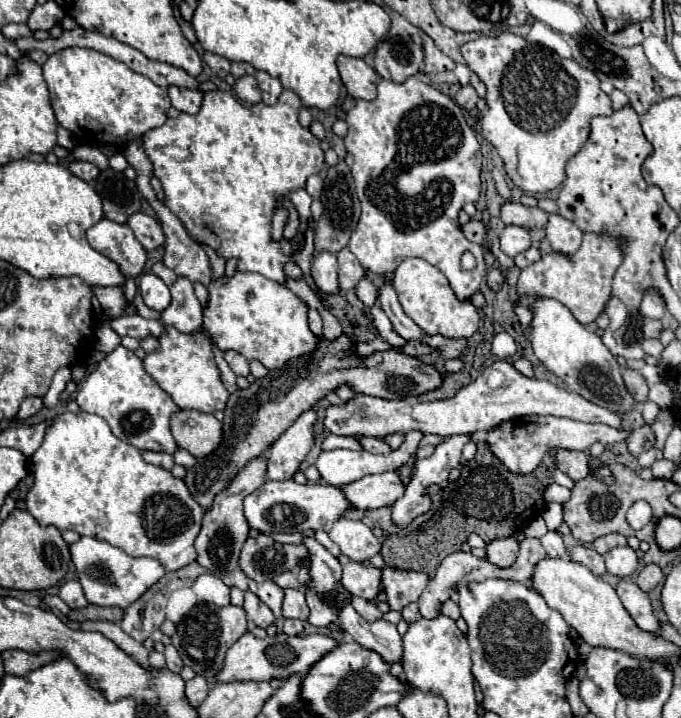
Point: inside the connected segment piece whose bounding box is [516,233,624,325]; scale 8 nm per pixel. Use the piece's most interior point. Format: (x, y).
(583, 282)

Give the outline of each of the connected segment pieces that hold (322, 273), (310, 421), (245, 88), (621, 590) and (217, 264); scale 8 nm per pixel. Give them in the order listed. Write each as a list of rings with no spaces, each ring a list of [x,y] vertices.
[[[328,251],[314,255],[312,277],[314,277],[318,289],[324,295],[338,293],[340,285],[338,285],[338,261],[336,261],[336,255],[328,253]]]
[[[316,409],[304,411],[268,449],[268,479],[292,479],[314,445]]]
[[[244,75],[244,77],[236,79],[234,93],[238,95],[238,99],[242,99],[246,103],[260,103],[262,101],[262,93],[260,93],[256,79],[252,75]]]
[[[622,579],[618,583],[616,591],[618,591],[618,597],[624,603],[626,611],[636,621],[636,625],[640,629],[644,629],[644,631],[658,633],[658,619],[654,617],[654,611],[652,611],[652,605],[650,605],[648,595],[636,583],[626,581],[626,579]]]
[[[202,245],[204,247],[204,251],[206,251],[206,255],[210,257],[210,261],[212,261],[212,269],[214,269],[214,273],[212,273],[212,277],[214,279],[218,279],[218,277],[222,277],[224,273],[224,261],[214,253],[214,249],[210,249],[210,247],[206,247],[206,245]]]

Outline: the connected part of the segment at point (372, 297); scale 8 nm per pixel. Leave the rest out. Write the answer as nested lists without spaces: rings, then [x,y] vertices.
[[[366,277],[358,283],[358,287],[356,287],[356,295],[358,295],[358,299],[364,301],[368,307],[372,307],[374,301],[376,301],[376,289],[374,289],[374,285],[372,285]]]

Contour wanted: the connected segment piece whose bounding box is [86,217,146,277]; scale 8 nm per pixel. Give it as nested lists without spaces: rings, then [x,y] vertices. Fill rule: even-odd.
[[[100,219],[86,231],[88,243],[120,265],[126,277],[136,277],[146,263],[146,249],[138,243],[128,225]]]

